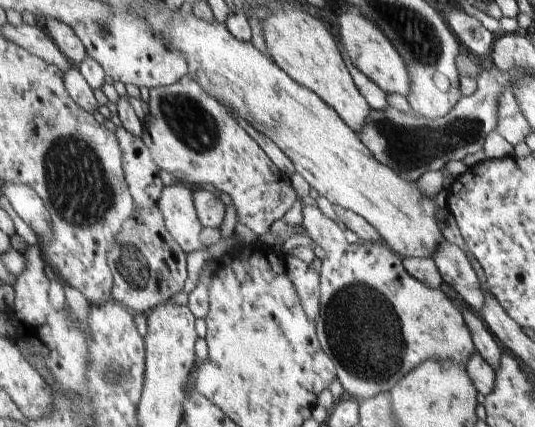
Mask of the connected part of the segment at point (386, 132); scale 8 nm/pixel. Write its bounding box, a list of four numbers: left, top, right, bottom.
[359,67,511,182]

